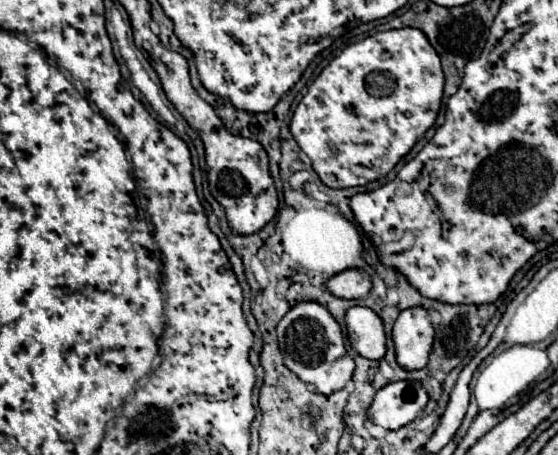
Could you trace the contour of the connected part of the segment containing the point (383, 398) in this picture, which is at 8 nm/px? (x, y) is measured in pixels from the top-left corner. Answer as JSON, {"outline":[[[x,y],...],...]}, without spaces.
{"outline":[[[392,381],[376,393],[370,405],[370,417],[372,423],[384,429],[398,429],[418,419],[426,403],[428,391],[420,381]]]}

